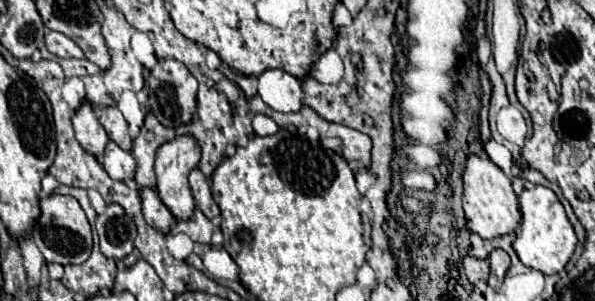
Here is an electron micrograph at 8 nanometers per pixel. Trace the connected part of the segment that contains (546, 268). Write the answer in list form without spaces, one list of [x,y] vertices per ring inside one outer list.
[[[532,186],[524,188],[520,194],[520,210],[522,222],[514,242],[514,250],[524,266],[540,270],[542,274],[556,274],[560,272],[576,248],[576,234],[574,228],[560,204],[558,196],[546,186]]]

